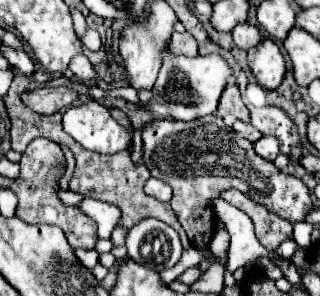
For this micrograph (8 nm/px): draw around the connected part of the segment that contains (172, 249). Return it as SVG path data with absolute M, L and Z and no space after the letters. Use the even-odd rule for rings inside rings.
M146 218L144 222L136 224L126 236L126 248L128 256L134 262L148 266L156 272L174 266L182 254L182 244L176 230L156 218ZM148 236L152 238L148 240ZM148 242L152 244L152 250L150 254L144 254L142 246Z

